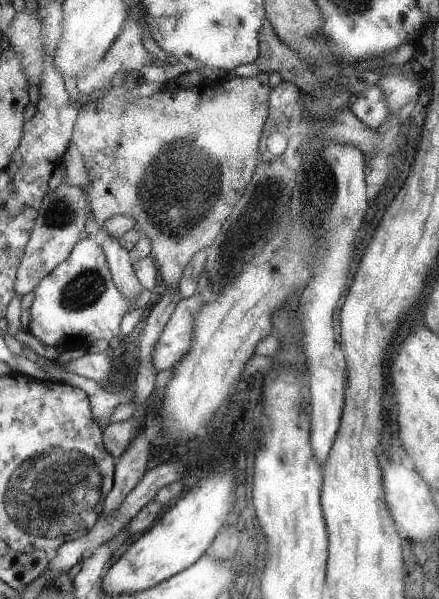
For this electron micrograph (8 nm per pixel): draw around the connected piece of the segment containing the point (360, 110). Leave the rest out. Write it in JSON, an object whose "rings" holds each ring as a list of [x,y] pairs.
{"rings":[[[377,84],[362,89],[351,97],[349,110],[369,128],[376,129],[388,115],[382,90]]]}

